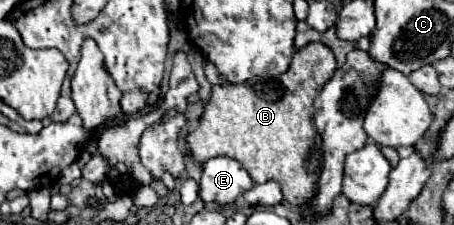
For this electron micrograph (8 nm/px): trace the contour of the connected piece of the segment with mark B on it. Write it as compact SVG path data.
M309 43L305 49L295 51L287 73L275 79L251 79L243 85L213 85L213 97L205 105L199 127L187 135L191 155L195 161L205 163L213 157L231 157L239 161L255 183L277 181L283 191L283 199L291 205L305 205L317 195L317 181L323 169L321 137L313 125L313 101L323 85L333 77L337 69L335 55L323 43Z

